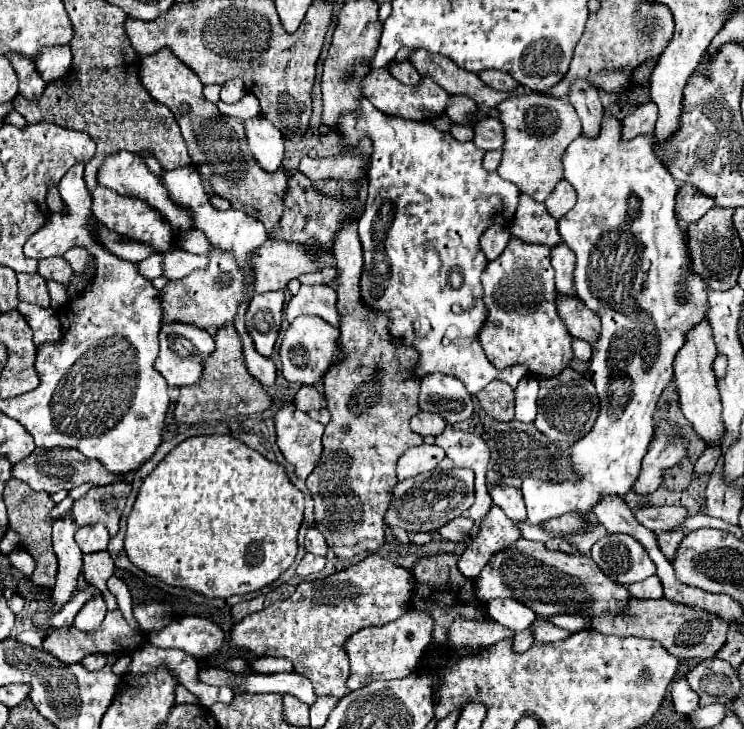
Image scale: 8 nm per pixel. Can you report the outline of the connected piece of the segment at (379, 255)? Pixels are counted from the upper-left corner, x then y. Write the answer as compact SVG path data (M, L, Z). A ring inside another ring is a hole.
M360 99L360 105L352 113L342 113L342 121L336 133L353 146L358 135L372 139L370 157L370 181L366 211L358 221L358 237L364 249L364 271L360 277L360 297L372 309L388 315L390 335L394 343L414 347L420 353L414 379L424 379L430 373L444 373L460 379L468 393L476 395L490 381L500 379L516 389L518 381L526 375L522 365L510 369L496 369L484 355L476 335L488 317L488 309L482 303L480 275L488 265L478 239L480 235L502 221L506 213L506 225L514 219L520 189L510 181L504 181L496 171L486 171L482 159L486 151L478 149L472 141L460 143L450 133L438 131L432 123L406 121L402 117L388 117L380 113L368 99Z

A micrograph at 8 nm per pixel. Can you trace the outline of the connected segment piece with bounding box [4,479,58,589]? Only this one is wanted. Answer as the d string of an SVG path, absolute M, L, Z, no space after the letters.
M10 479L6 489L4 489L4 503L8 507L8 517L10 517L10 529L14 529L20 535L20 547L24 551L28 551L34 559L36 559L36 571L32 573L32 581L40 587L50 587L56 581L56 569L58 569L58 561L52 549L52 521L46 517L48 511L54 507L54 503L50 501L48 493L36 493L32 489L28 489L28 485L24 487L22 481Z

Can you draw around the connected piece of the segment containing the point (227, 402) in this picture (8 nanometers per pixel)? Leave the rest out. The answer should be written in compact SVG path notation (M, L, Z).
M224 325L224 329L216 329L214 335L214 353L204 361L204 375L196 385L180 387L180 397L174 409L176 423L202 423L202 421L224 421L238 415L256 415L264 413L272 405L272 395L256 381L244 365L244 355L240 349L240 339L236 335L234 325Z

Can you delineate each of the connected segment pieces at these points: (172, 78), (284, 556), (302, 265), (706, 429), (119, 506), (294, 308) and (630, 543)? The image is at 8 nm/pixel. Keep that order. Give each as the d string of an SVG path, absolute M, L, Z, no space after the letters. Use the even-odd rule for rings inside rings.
M160 49L160 53L142 59L140 81L148 89L148 93L158 103L164 103L176 117L176 123L180 125L182 137L192 157L192 165L200 171L202 179L214 189L214 193L228 199L234 209L240 209L250 217L262 221L268 233L274 231L284 211L282 197L286 191L288 175L282 167L274 173L260 169L248 149L244 123L236 121L234 117L224 117L218 111L216 103L206 101L202 95L204 85L196 77L196 73L192 73L192 69L188 69L188 65L184 65L170 49Z
M230 435L190 437L174 447L144 479L128 515L124 551L132 565L166 585L228 599L264 589L294 563L302 513L304 495L290 483L280 463L268 461Z
M268 239L252 255L254 273L256 273L254 275L254 291L252 291L252 295L284 289L292 279L298 279L302 273L312 273L312 271L322 271L326 267L334 267L336 259L332 257L330 247L322 247L322 249L324 249L324 253L320 255L320 259L316 259L316 257L308 257L308 251L300 243L284 243L284 241L272 241L272 239Z
M704 319L692 331L688 331L688 339L676 355L674 373L676 373L676 387L680 393L682 413L692 423L696 435L704 439L708 445L720 445L724 435L722 405L720 405L720 395L716 389L716 377L712 371L714 359L716 359L716 345L712 341L712 329L708 325L708 319Z
M112 483L104 487L92 487L84 497L74 501L72 517L82 525L102 523L114 537L126 505L126 493L132 491L130 483Z
M302 285L300 291L290 299L286 307L288 321L294 321L300 315L318 315L330 325L340 325L340 313L336 309L336 295L328 285Z
M626 535L602 537L592 545L590 557L606 577L622 585L644 581L656 571L644 547L634 537Z

